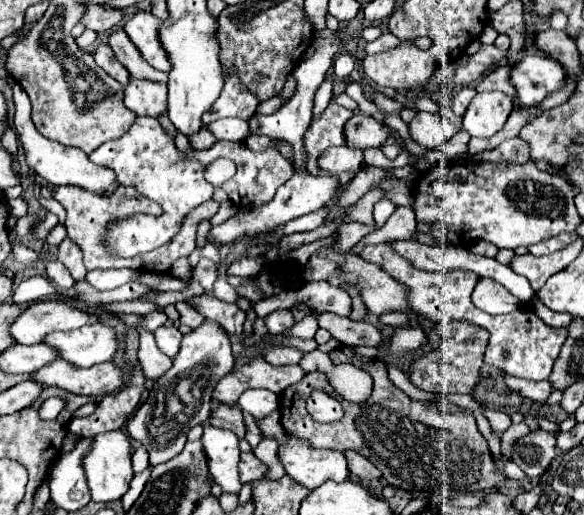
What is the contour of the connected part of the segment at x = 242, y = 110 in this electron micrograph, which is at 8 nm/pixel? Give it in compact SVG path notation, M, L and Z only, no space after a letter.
M229 69L225 73L225 87L219 99L202 116L202 122L208 125L217 119L226 117L253 117L257 107L259 107L259 97L241 83L235 69Z

